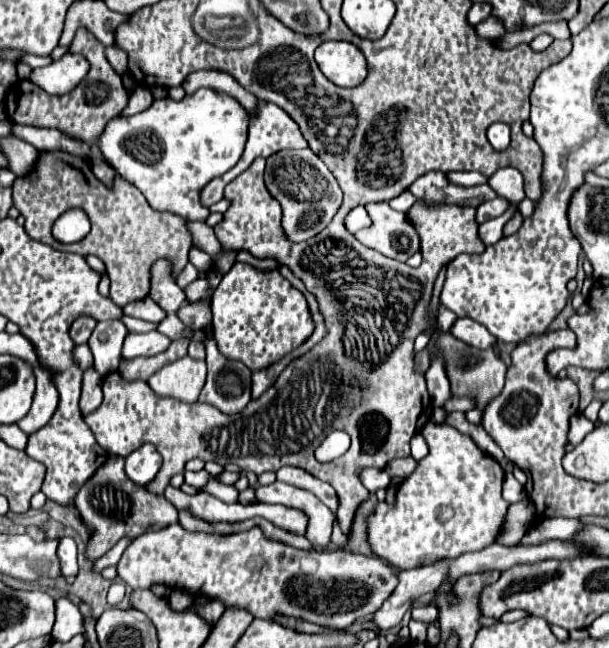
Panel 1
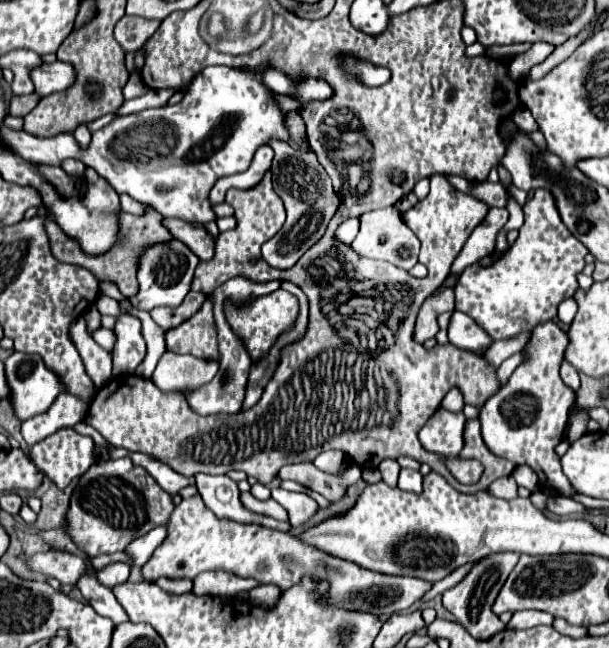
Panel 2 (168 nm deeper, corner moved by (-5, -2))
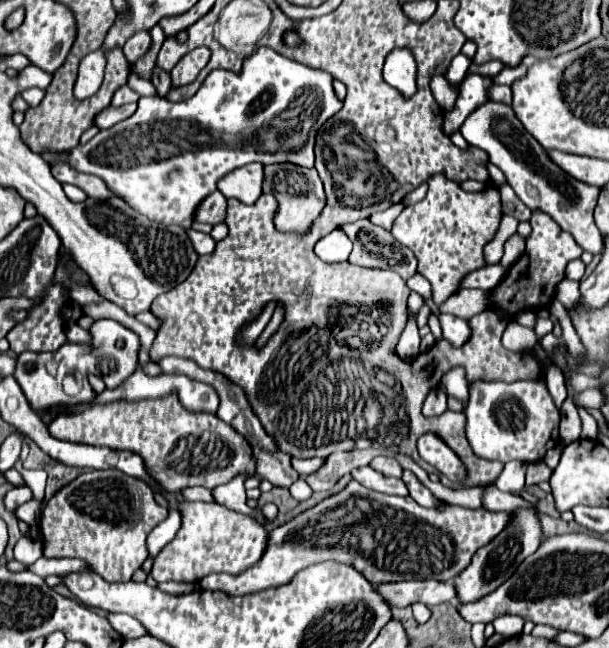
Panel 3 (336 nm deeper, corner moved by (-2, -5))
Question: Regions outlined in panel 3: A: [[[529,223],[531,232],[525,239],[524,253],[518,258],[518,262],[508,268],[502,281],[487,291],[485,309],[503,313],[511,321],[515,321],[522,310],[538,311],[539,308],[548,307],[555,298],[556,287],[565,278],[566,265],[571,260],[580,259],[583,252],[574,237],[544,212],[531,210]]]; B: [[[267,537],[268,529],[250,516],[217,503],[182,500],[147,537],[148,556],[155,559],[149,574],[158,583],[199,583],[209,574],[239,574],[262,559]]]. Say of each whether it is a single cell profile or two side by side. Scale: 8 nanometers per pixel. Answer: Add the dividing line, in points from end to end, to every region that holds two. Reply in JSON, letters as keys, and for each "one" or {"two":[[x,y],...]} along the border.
{"A":"one","B":{"two":[[177,509],[180,513],[180,526],[175,532],[174,537],[157,554],[156,558]]}}

